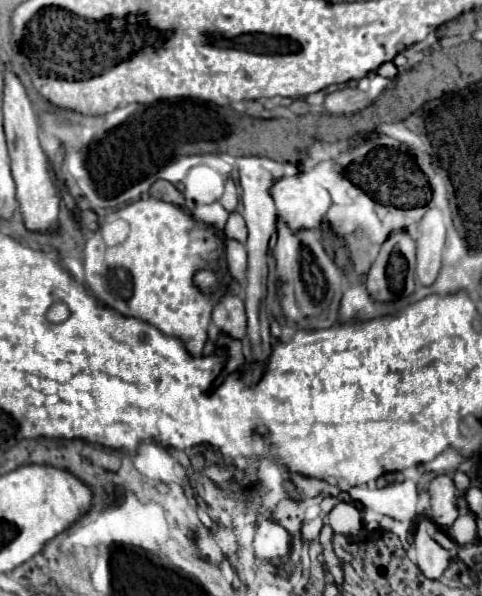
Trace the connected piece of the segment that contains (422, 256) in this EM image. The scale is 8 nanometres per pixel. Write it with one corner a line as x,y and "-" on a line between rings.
429,208
425,216
409,228
417,244
417,276
419,282
429,286
435,282
441,268
441,252
445,246
445,222
439,208

